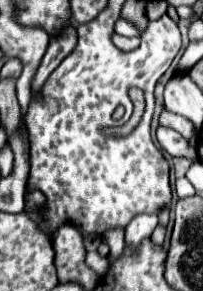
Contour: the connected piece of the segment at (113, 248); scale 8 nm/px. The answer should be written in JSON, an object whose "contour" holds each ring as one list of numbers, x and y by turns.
{"contour":[[114,229,114,231,108,231,104,235,104,241,108,243,110,247,110,255,108,255,108,263,116,263,122,255,124,255,124,229]]}

